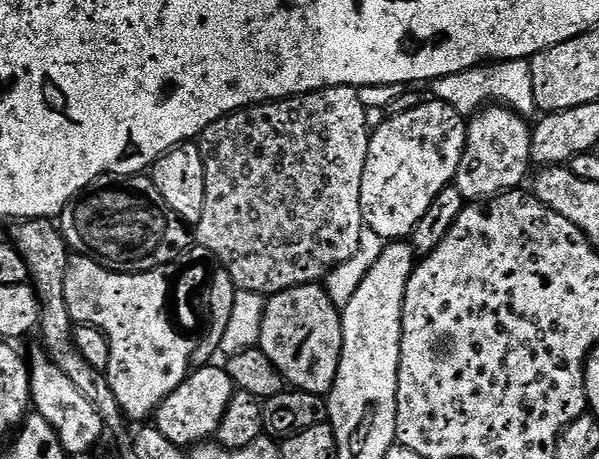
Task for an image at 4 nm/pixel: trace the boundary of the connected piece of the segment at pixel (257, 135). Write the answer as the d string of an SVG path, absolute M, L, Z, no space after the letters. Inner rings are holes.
M331 86L318 92L304 92L301 96L286 96L284 100L270 100L241 108L219 118L199 137L199 147L203 154L203 170L207 178L207 194L203 202L203 218L195 226L195 240L202 244L242 292L257 292L266 298L295 286L316 284L324 281L329 271L351 258L359 250L359 234L365 227L361 213L361 191L363 190L363 170L367 162L367 150L371 135L370 113L359 100L358 89L351 86Z

